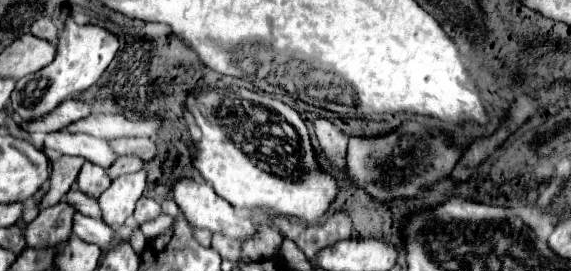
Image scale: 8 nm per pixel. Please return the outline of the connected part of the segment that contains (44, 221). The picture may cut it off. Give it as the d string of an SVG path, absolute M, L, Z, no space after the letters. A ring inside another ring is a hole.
M58 202L56 206L42 210L36 216L36 220L24 226L26 246L46 250L46 248L56 248L62 242L66 242L72 232L74 212L76 210L68 206L66 202Z

